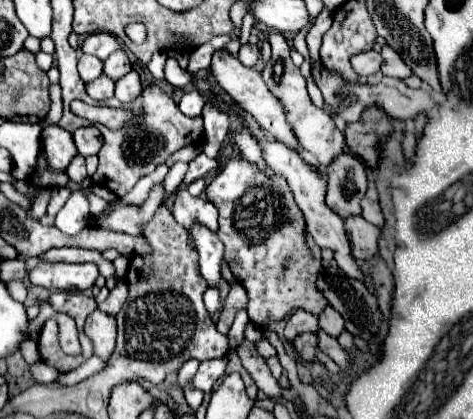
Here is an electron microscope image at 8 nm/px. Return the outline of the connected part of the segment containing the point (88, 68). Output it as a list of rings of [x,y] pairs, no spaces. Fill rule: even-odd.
[[[79,55],[79,75],[85,83],[97,79],[103,73],[103,61],[91,55]]]

